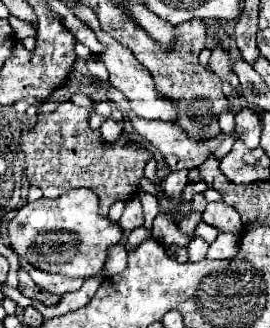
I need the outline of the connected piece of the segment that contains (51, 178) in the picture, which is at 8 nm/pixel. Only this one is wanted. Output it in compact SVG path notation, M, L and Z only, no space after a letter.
M62 102L54 112L38 116L36 128L22 132L22 150L26 154L26 176L30 184L42 188L46 198L58 198L70 188L92 188L100 198L100 214L106 216L116 200L126 200L138 192L138 182L144 176L144 166L152 158L152 152L130 150L122 134L116 148L124 154L92 154L98 150L93 143L98 140L100 134L92 132L88 126L88 108Z

